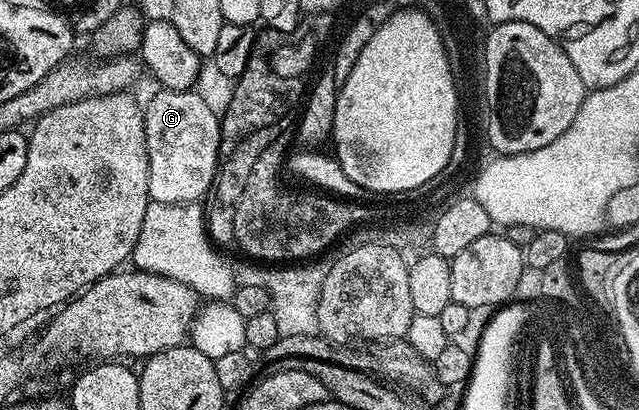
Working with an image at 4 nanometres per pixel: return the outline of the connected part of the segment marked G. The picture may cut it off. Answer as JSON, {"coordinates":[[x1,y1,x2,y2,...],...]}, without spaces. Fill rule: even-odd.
{"coordinates":[[161,89,150,99,144,102,143,112,145,115,145,142,147,143,147,159,149,160,149,200,159,203,187,203,188,201,200,202,209,192,213,177,217,173,217,156,220,151,220,127,219,113,213,110,197,91,187,89]]}

